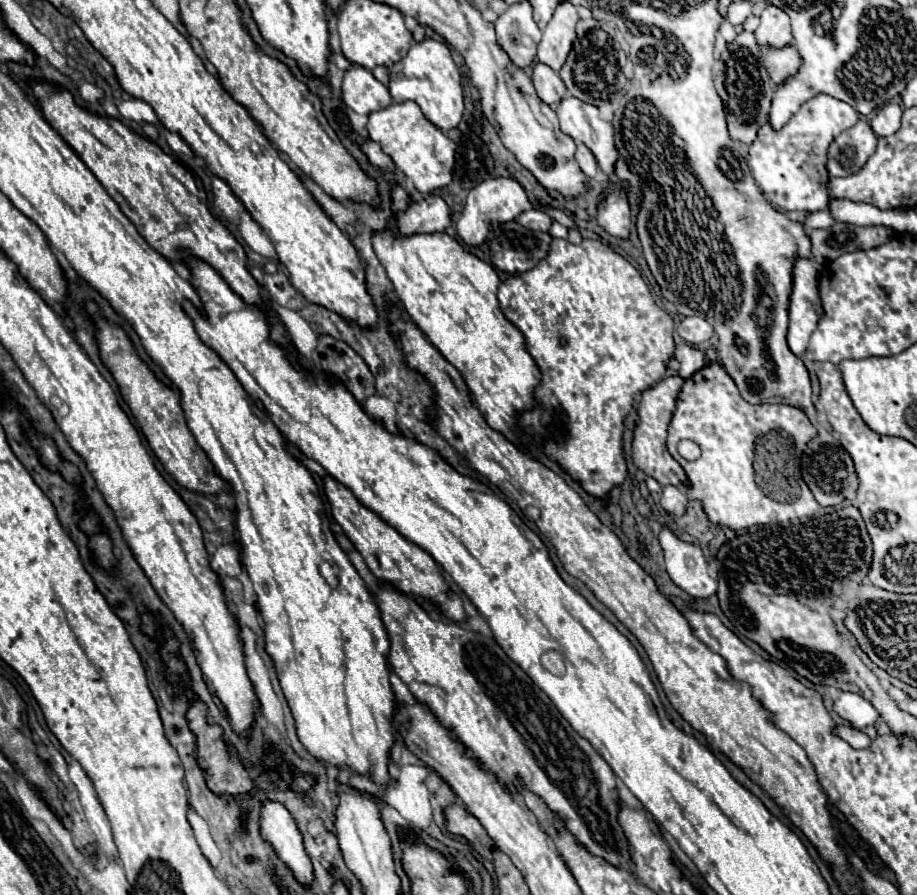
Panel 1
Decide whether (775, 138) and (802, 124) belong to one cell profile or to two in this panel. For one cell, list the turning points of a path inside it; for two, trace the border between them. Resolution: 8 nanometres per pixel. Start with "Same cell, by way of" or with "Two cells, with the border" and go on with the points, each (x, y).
Same cell, by way of (789, 129)

